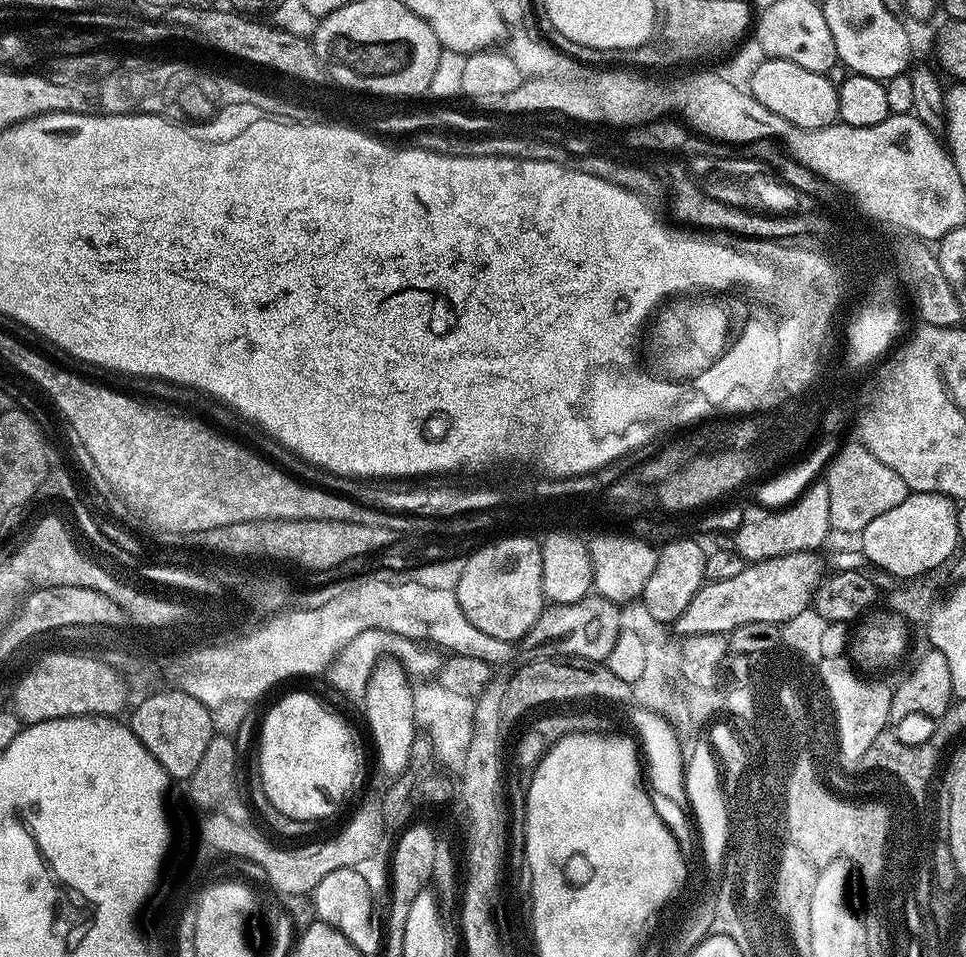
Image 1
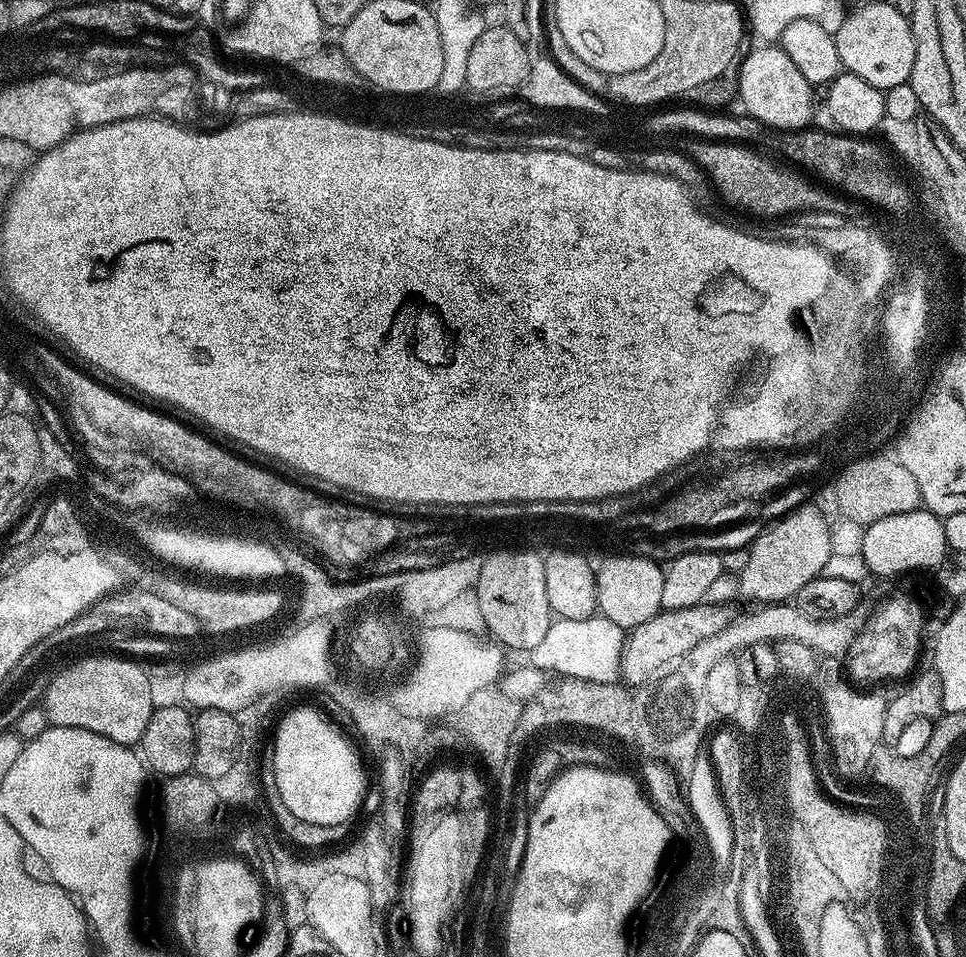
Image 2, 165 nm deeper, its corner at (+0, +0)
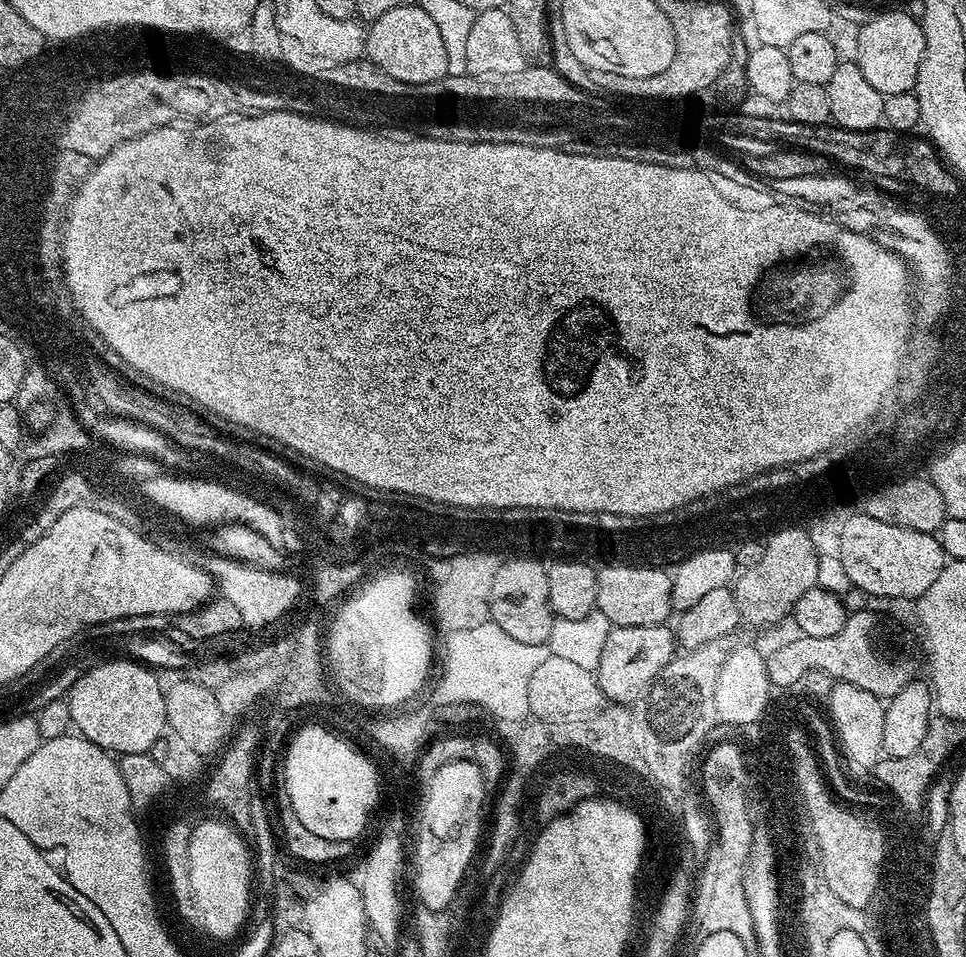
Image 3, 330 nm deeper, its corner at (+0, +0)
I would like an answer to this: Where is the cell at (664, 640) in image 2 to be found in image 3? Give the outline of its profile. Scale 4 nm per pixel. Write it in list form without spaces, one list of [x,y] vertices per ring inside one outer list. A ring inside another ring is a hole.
[[[667,623],[650,626],[613,627],[610,638],[602,650],[594,677],[605,701],[614,704],[633,705],[641,700],[654,682],[656,675],[671,662],[674,649],[674,632]]]

